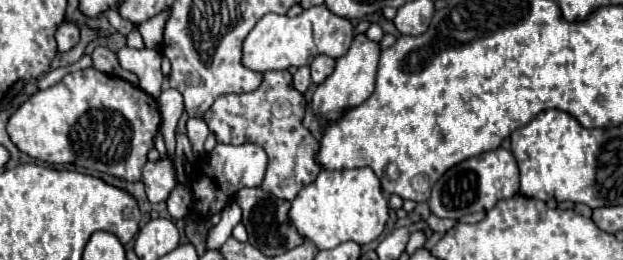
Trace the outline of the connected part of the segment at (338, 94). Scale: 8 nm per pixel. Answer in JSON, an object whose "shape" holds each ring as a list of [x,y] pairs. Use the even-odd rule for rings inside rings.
{"shape":[[[358,33],[352,41],[352,47],[346,55],[336,59],[336,69],[334,73],[318,85],[312,97],[312,107],[314,113],[320,115],[322,119],[338,119],[348,107],[356,107],[364,103],[372,91],[374,91],[374,79],[376,79],[376,69],[378,69],[378,57],[380,57],[380,45],[376,41],[370,41],[364,33]]]}

